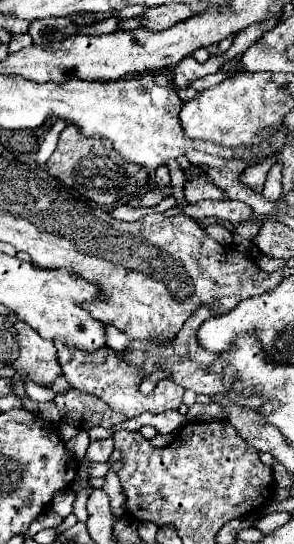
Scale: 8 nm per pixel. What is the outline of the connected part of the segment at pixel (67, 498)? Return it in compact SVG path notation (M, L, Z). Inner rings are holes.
M66 488L64 492L58 492L58 496L54 496L52 508L54 508L62 518L66 518L66 516L72 512L74 500L76 500L76 494L74 494L70 488Z

